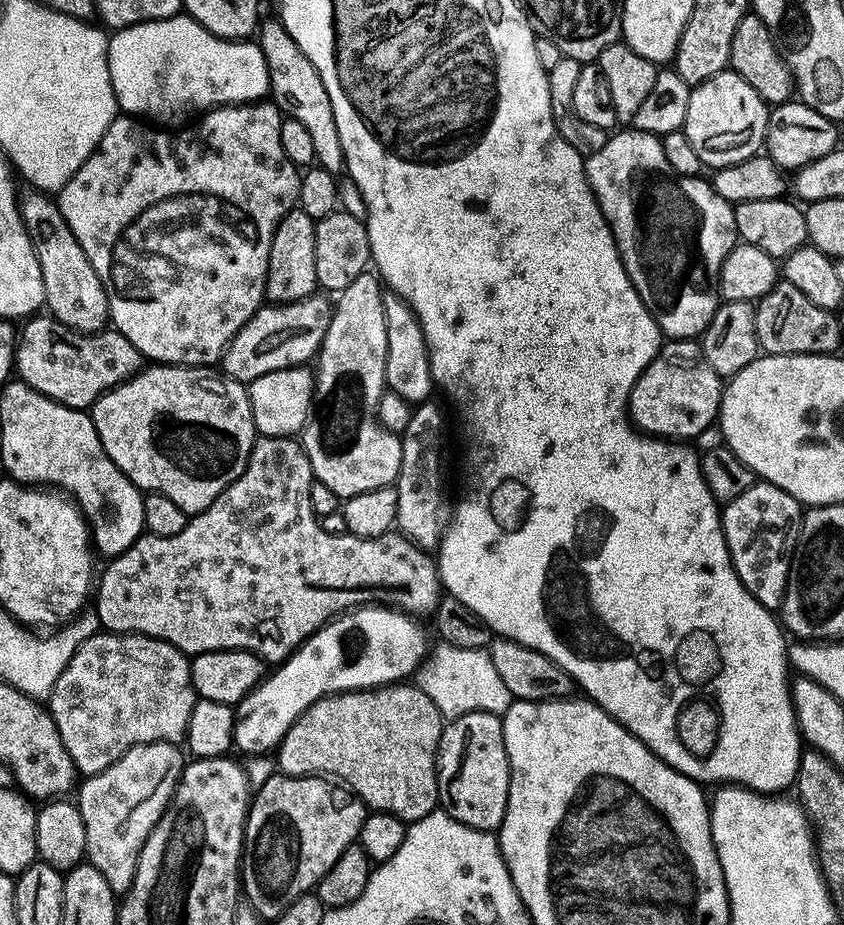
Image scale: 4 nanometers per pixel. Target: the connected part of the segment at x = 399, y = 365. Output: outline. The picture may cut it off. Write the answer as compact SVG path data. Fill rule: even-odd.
M391 290L385 291L382 296L384 321L386 322L386 354L384 355L384 370L382 379L388 383L391 391L400 395L403 400L416 406L427 401L431 392L434 392L432 383L432 363L428 357L428 347L420 320L413 314L407 302Z

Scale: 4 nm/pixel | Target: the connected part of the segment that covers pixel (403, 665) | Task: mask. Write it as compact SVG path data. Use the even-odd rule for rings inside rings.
M361 606L345 612L334 620L323 624L304 641L283 664L272 673L265 675L244 697L235 705L234 715L236 725L232 731L232 743L238 749L256 756L259 752L268 752L277 747L293 722L300 717L314 702L323 696L335 696L338 692L358 692L370 688L383 688L389 684L404 682L424 664L430 652L428 636L419 619L409 613L401 612L387 606Z

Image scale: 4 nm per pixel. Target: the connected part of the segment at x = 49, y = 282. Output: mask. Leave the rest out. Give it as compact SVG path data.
M28 186L25 189L25 192L23 189L18 196L20 217L26 226L28 237L32 239L40 263L47 311L52 319L73 328L76 332L95 334L105 331L110 320L108 315L110 292L101 273L96 272L90 258L86 258L86 250L78 246L74 230L70 230L66 218L62 218L59 203L49 193L41 192L39 188Z

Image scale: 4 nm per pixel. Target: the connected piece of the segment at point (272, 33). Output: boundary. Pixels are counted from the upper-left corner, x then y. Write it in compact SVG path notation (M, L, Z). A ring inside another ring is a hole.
M279 19L266 20L259 25L258 43L266 58L271 99L291 119L302 122L302 126L306 126L306 131L310 133L310 138L314 142L315 163L326 169L327 172L343 173L345 166L342 138L338 138L338 126L334 122L330 94L326 94L326 86L322 86L322 78L314 66L314 62L310 62L310 58L306 58L306 54L302 54L298 42L294 42L294 38L286 31Z

